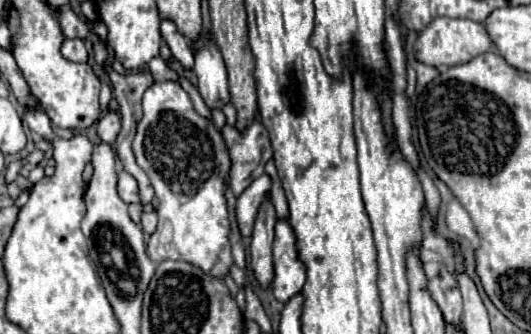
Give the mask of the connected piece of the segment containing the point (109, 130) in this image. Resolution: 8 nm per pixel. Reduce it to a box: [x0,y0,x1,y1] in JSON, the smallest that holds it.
[97,112,121,144]

